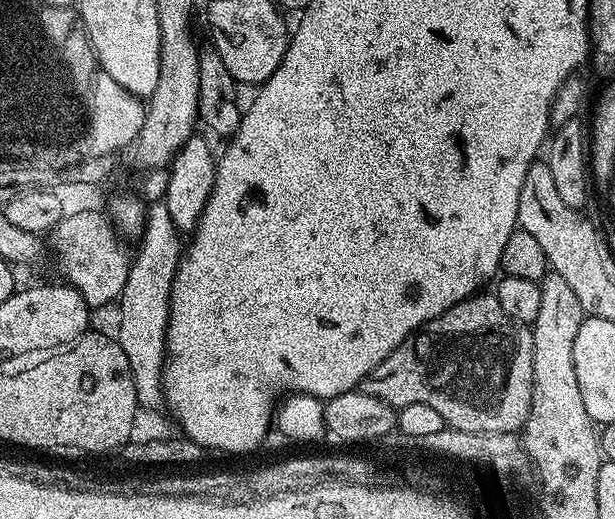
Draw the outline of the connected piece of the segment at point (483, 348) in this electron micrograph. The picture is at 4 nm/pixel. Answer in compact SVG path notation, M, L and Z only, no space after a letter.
M478 292L465 301L455 303L430 321L424 321L417 330L375 371L371 371L361 382L360 392L378 397L383 403L397 409L407 407L407 403L427 403L427 407L443 415L446 426L467 432L513 432L524 426L531 407L533 376L531 375L531 351L533 335L528 325L512 321L499 307L499 299L492 292Z

